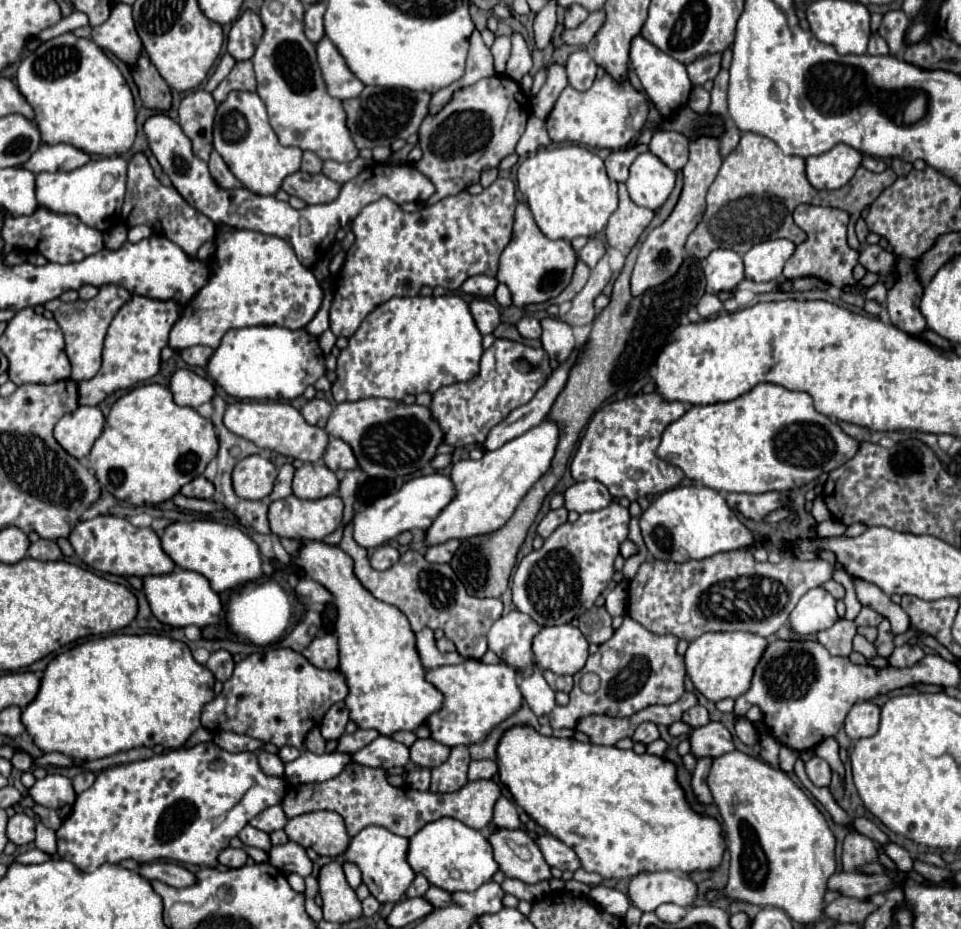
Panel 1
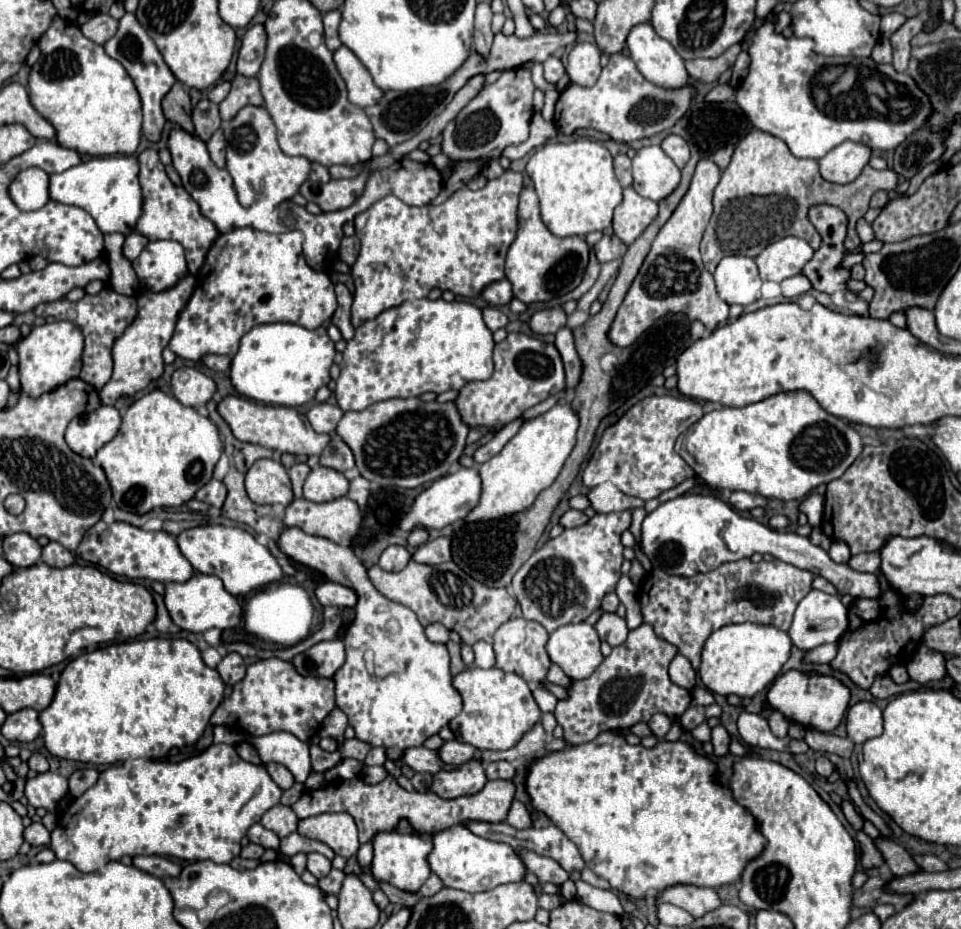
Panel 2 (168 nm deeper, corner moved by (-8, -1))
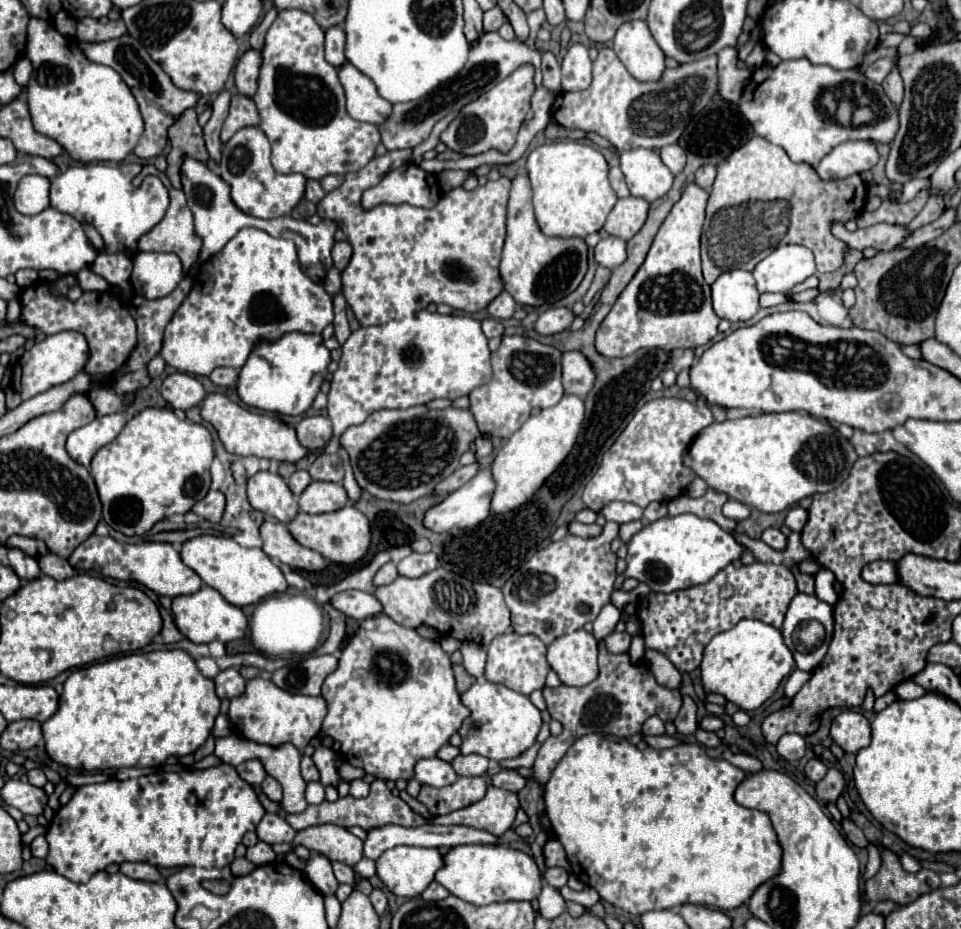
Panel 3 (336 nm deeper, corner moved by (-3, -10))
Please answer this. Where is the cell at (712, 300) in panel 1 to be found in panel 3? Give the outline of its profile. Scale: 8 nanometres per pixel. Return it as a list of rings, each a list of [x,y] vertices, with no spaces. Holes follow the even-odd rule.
[[[690,183],[686,187],[680,201],[672,207],[660,231],[656,233],[656,239],[648,251],[646,261],[642,263],[638,273],[632,277],[632,281],[624,287],[624,291],[618,295],[610,313],[600,323],[598,333],[596,333],[598,353],[606,357],[622,357],[622,355],[632,355],[634,351],[642,347],[664,349],[664,351],[696,349],[700,345],[710,343],[716,337],[720,317],[712,309],[710,285],[704,281],[702,269],[700,269],[700,233],[702,233],[702,223],[704,223],[706,201],[708,201],[708,193],[702,191],[698,185]]]

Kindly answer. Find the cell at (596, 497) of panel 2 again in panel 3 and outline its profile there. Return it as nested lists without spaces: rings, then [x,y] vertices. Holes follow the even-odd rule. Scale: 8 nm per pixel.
[[[614,501],[608,503],[600,513],[606,517],[606,521],[616,521],[618,525],[622,523],[630,523],[636,519],[642,519],[642,507],[634,505],[634,503],[622,503],[622,501]]]

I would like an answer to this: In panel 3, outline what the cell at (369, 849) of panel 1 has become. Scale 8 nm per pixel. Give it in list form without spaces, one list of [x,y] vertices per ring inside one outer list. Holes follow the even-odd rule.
[[[398,845],[384,851],[376,859],[378,877],[398,897],[418,897],[432,881],[438,869],[444,867],[444,857],[438,849]]]

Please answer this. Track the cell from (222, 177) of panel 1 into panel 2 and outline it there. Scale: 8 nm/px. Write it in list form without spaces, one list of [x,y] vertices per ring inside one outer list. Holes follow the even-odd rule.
[[[217,130],[211,140],[207,142],[207,150],[211,154],[211,160],[219,166],[219,168],[225,168],[225,140],[223,140],[223,132]]]

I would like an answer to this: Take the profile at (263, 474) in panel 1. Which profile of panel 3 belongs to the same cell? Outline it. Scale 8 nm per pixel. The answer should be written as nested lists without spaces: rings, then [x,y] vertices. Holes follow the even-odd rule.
[[[260,471],[256,475],[252,475],[248,479],[248,499],[250,499],[250,505],[270,517],[276,517],[280,523],[290,523],[296,513],[298,513],[298,503],[292,495],[292,491],[288,489],[286,481],[278,475],[278,473],[270,473],[270,471]]]

